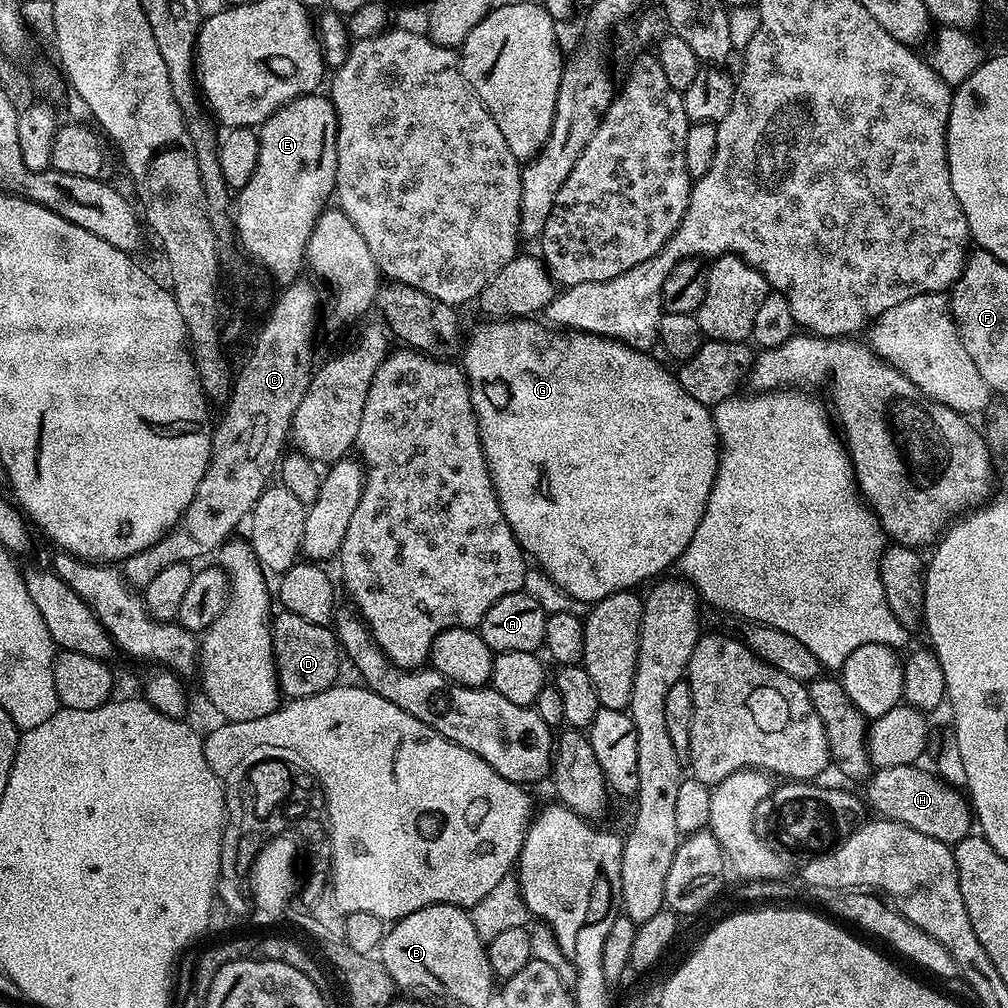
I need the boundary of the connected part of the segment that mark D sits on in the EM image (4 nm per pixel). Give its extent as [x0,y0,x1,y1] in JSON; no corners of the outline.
[272,611,342,700]

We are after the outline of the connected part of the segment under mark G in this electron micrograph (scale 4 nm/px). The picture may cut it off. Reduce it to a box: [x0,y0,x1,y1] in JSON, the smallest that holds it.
[462,318,720,606]

